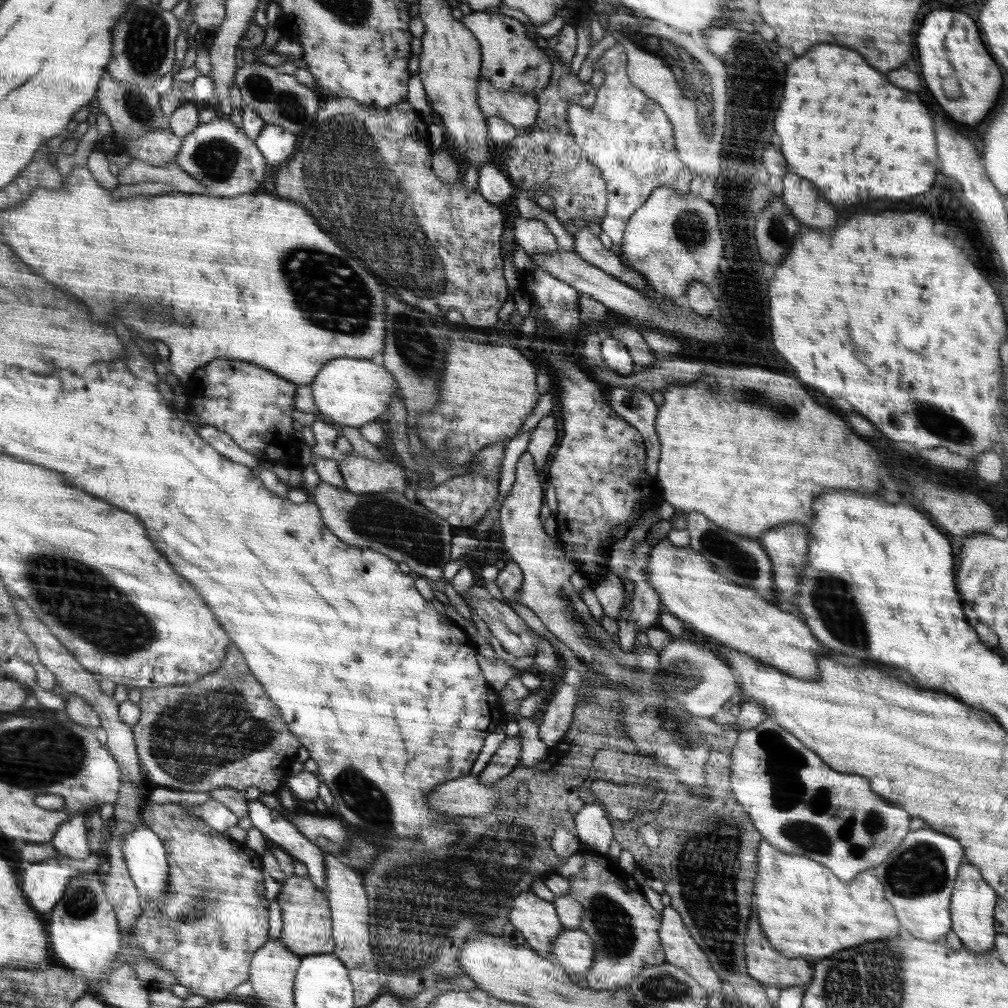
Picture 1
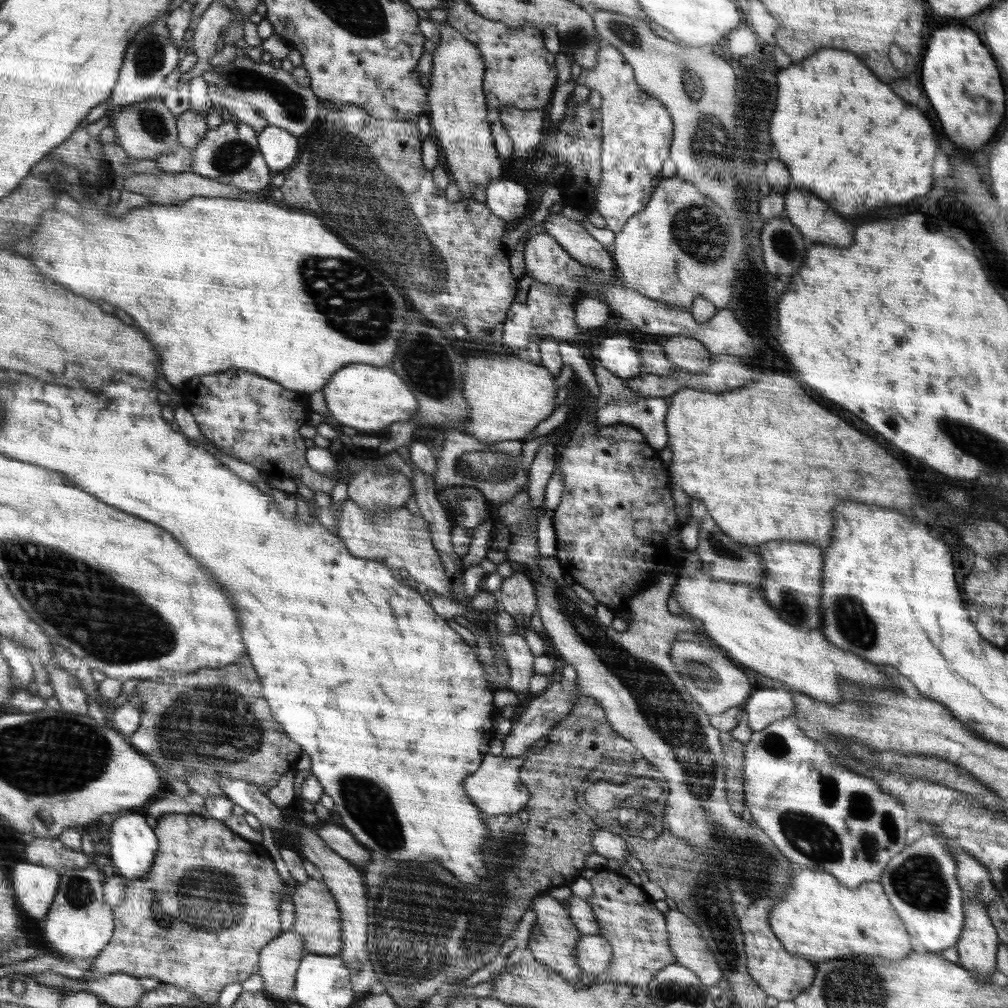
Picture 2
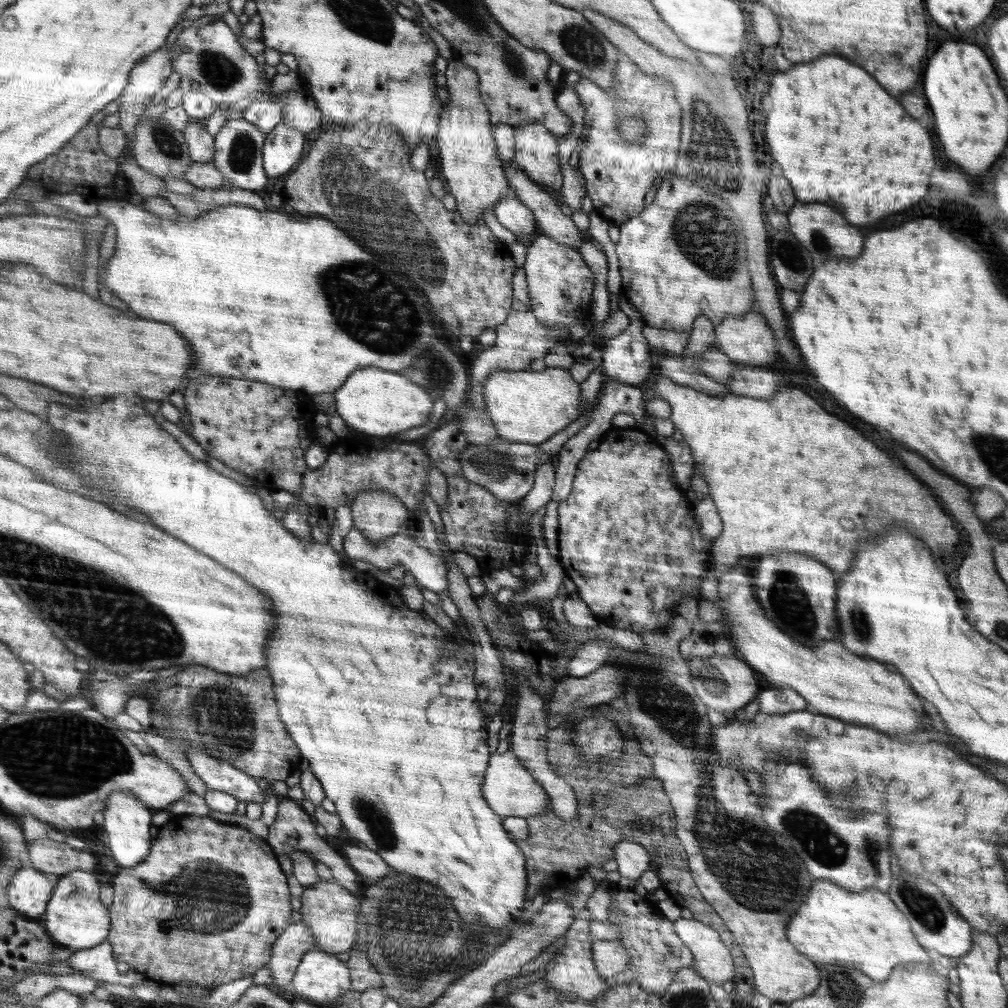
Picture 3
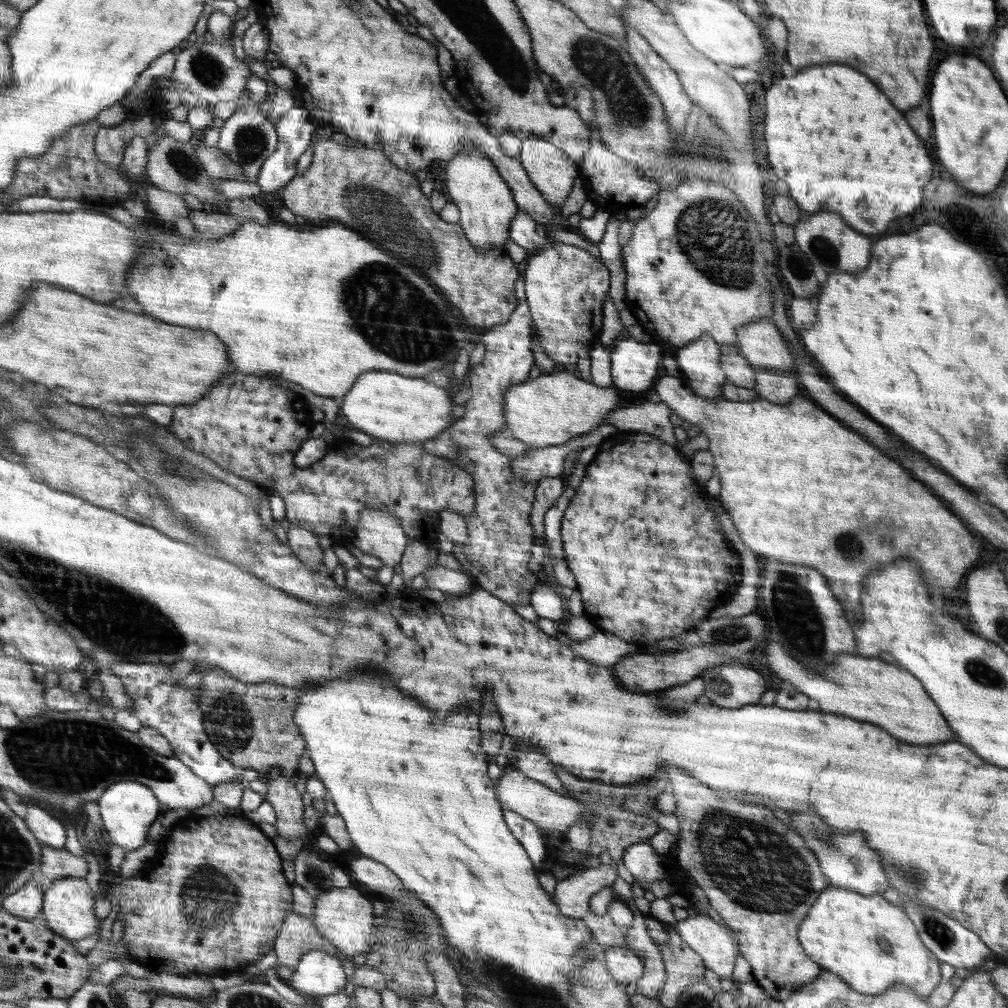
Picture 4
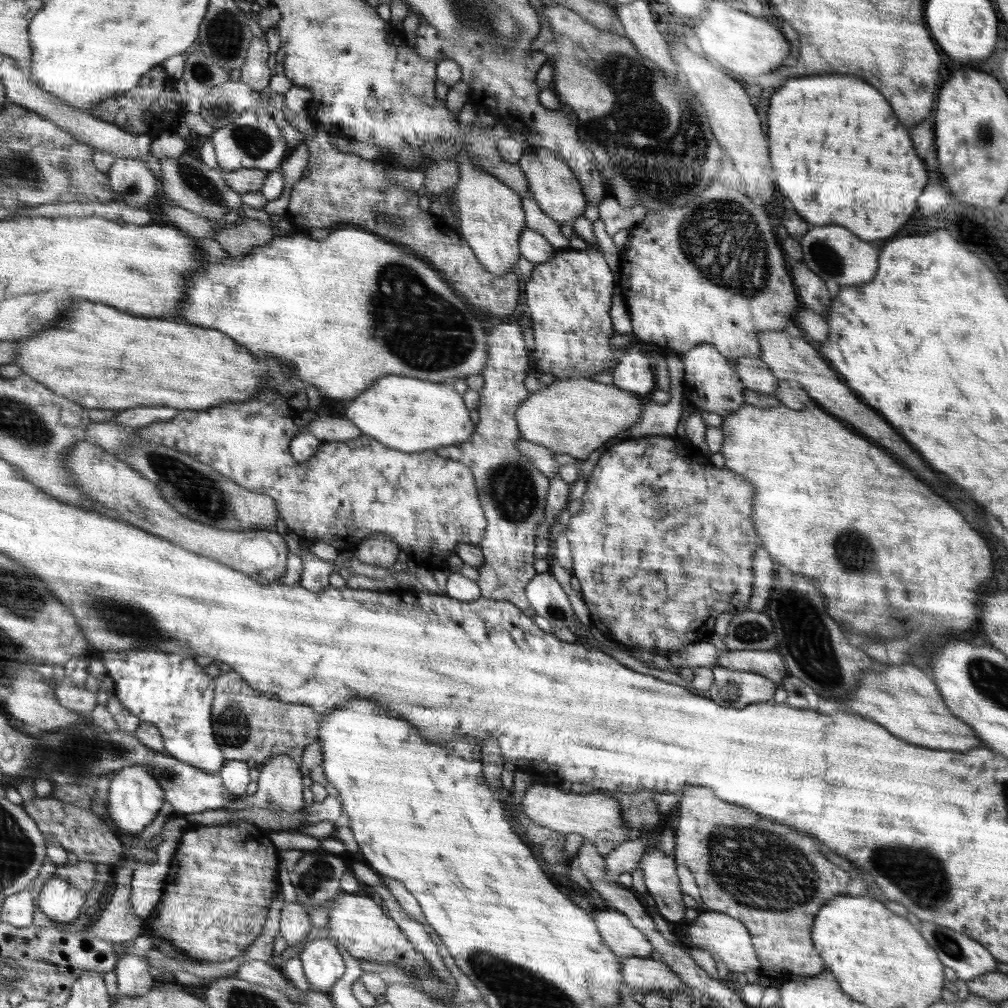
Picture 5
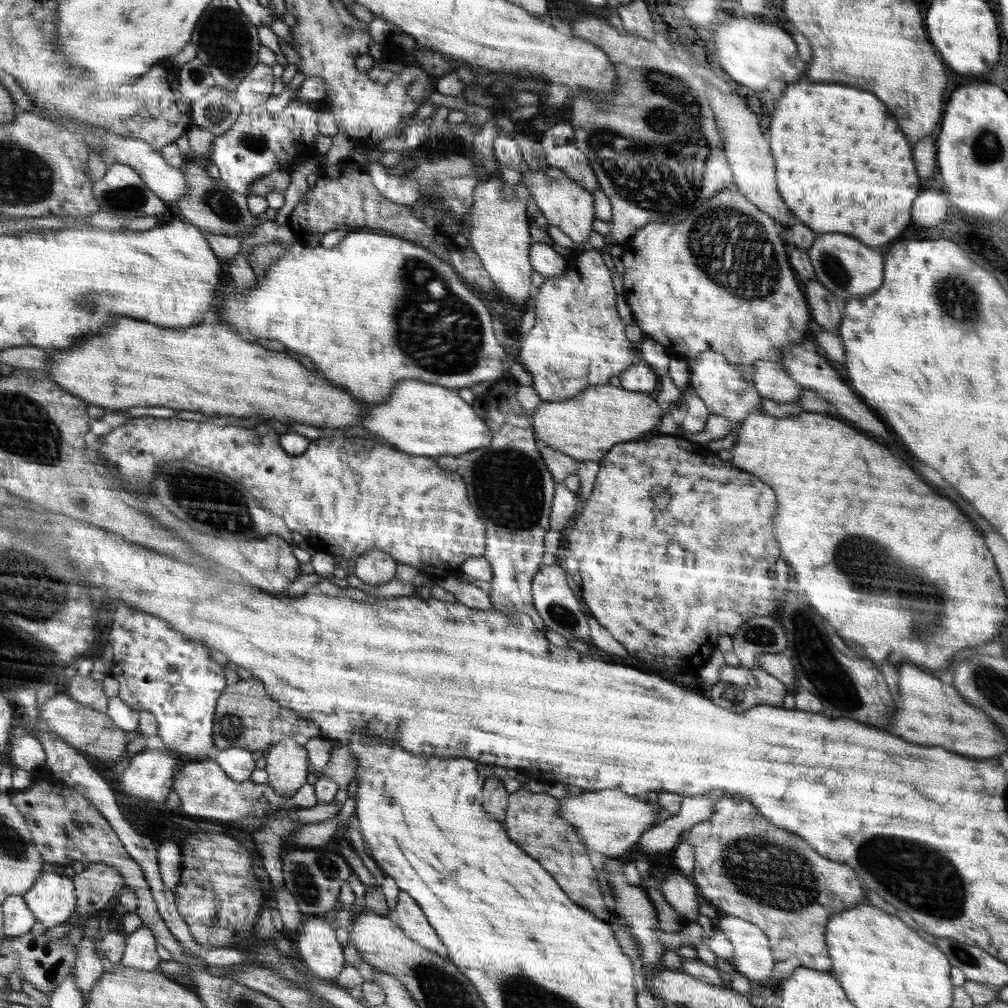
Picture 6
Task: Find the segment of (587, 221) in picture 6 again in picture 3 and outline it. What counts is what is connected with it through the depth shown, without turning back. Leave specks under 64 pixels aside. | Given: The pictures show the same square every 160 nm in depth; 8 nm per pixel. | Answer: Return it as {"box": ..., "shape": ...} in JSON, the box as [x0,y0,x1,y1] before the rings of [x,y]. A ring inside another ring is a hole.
{"box":[512,122,561,192],"shape":[[[542,122],[512,126],[516,141],[514,163],[538,186],[561,192],[560,142]],[[541,184],[541,185],[540,185]]]}

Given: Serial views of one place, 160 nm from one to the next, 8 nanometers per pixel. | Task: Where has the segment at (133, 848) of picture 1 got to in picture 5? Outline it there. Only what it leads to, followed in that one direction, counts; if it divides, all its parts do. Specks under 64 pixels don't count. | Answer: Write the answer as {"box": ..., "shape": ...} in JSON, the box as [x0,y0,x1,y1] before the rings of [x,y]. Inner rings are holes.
{"box":[105,765,165,834],"shape":[[[144,765],[121,768],[111,777],[105,808],[118,834],[140,834],[158,816],[165,798],[159,782]]]}

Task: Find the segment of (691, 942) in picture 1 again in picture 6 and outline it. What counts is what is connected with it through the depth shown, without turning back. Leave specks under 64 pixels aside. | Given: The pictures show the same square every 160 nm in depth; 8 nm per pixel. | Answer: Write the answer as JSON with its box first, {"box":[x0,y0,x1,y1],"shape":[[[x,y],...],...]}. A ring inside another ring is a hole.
{"box":[714,914,776,983],"shape":[[[720,914],[714,919],[714,928],[723,932],[734,946],[734,959],[730,962],[738,973],[753,983],[771,978],[776,956],[759,926],[737,916]]]}

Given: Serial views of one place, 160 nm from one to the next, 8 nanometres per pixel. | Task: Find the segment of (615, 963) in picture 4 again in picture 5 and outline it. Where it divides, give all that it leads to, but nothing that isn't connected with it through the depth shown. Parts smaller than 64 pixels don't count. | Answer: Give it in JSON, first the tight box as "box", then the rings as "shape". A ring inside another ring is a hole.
{"box":[623,956,688,998],"shape":[[[630,956],[623,960],[625,983],[637,992],[659,992],[670,998],[679,988],[688,985],[662,960]]]}

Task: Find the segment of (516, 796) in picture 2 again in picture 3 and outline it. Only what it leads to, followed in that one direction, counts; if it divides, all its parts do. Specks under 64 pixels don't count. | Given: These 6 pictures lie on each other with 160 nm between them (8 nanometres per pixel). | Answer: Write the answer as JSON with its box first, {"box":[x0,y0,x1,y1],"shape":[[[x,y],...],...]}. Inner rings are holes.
{"box":[482,749,549,819],"shape":[[[511,749],[503,754],[494,752],[485,773],[482,792],[484,800],[495,809],[501,819],[509,816],[521,816],[526,819],[528,816],[543,814],[549,804],[547,792],[523,767],[522,761]]]}

